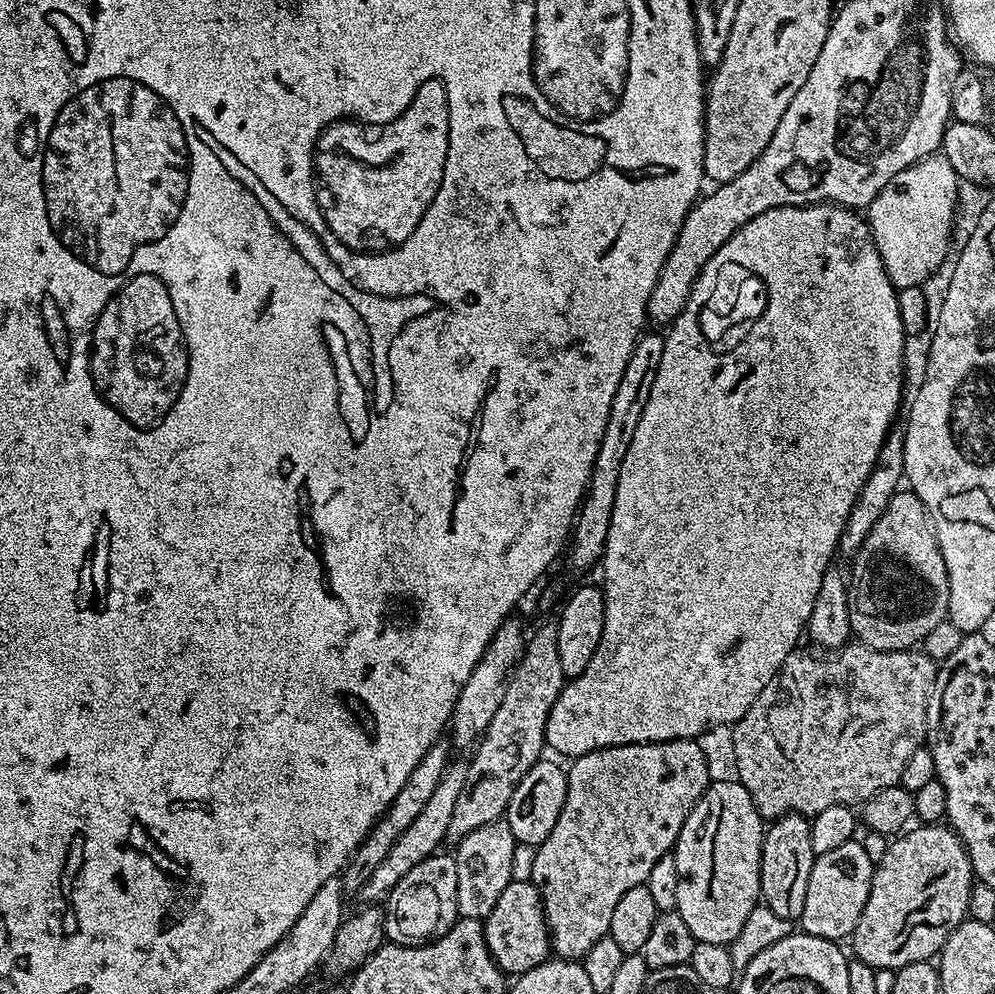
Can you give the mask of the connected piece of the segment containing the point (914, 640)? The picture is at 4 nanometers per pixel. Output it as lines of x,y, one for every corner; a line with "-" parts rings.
901,490
890,498
890,506
882,510
882,518
874,522
874,530
866,534
866,542
851,557
852,576
847,581
848,613
852,636
859,643
883,652
907,652
923,645
926,634
934,626
945,623
948,615
948,575
946,562
940,553
936,534
928,512
910,490

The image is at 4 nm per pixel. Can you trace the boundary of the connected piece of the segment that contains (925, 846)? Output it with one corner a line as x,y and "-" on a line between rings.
925,823
916,827
897,835
889,843
885,856
873,871
870,898
850,937
852,948
856,951
853,952
855,959
875,969
895,970
910,962
931,961
943,948
946,938
950,938
952,931
968,916
974,877
967,848
955,832
943,823

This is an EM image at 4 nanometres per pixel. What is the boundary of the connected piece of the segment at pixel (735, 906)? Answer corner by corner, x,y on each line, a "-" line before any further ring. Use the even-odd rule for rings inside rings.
734,779
730,782
711,781
707,790
702,794
702,798
696,802
694,810
690,810
690,818
686,818
686,822
676,839
674,849
676,865
678,866
678,902
676,903
675,911
682,914
682,919
686,921
686,926
690,926
690,934
694,934
697,942
714,942
715,944
727,946
732,943
734,938
738,938
738,930
742,930
750,910
754,910
754,906
760,900
760,855
762,854
765,831
765,821
760,819
758,810
754,806
746,786
742,786
739,779

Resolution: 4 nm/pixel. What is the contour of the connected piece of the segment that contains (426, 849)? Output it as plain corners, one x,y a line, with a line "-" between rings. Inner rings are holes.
453,761
444,771
443,778
434,788
425,808
417,818
414,818
414,822
407,827
402,837
398,838
398,841
390,848
390,853
386,854
386,858
379,863
374,873
370,874
370,878
363,884
358,894
361,899
365,899
365,903
372,904
387,897
390,889
405,877
418,862
424,861
426,857
433,855
439,849
437,847
447,839
451,815
454,814
455,803
458,802
458,796
462,792
462,786
465,785
467,776
468,765
463,761
461,763

